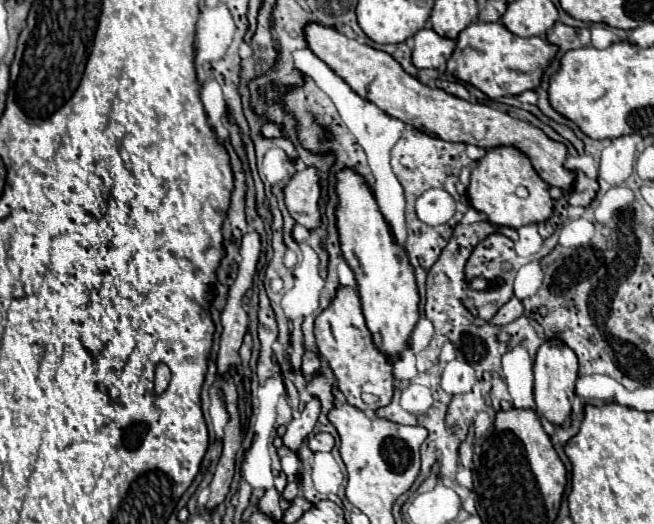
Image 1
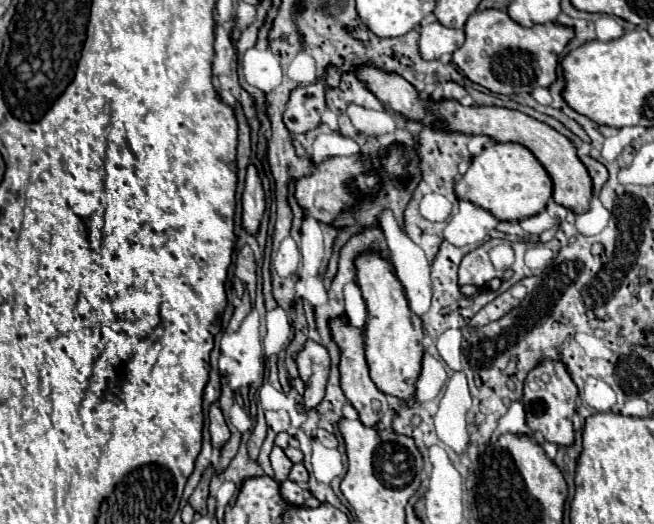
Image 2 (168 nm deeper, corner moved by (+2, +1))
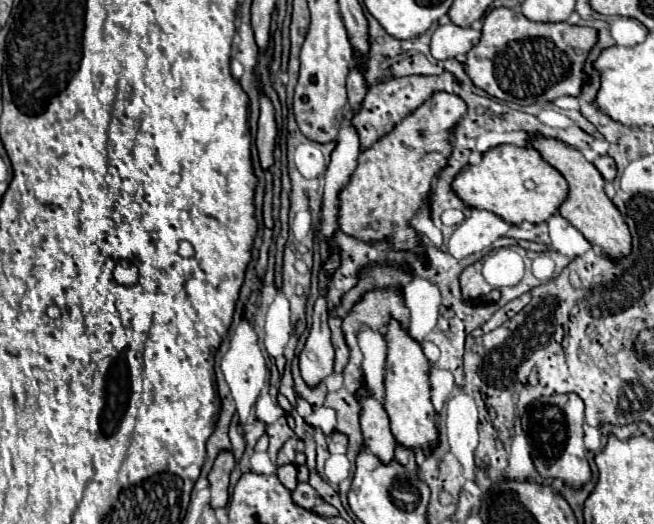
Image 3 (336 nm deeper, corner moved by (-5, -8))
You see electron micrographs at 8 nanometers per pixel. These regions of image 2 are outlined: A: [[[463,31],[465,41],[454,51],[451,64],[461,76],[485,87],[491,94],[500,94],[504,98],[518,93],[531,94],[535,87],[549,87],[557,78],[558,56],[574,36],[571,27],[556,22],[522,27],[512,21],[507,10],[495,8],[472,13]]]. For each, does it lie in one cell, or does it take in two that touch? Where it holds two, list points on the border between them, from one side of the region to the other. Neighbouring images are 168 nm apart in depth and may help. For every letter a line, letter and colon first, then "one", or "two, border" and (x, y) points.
A: one

